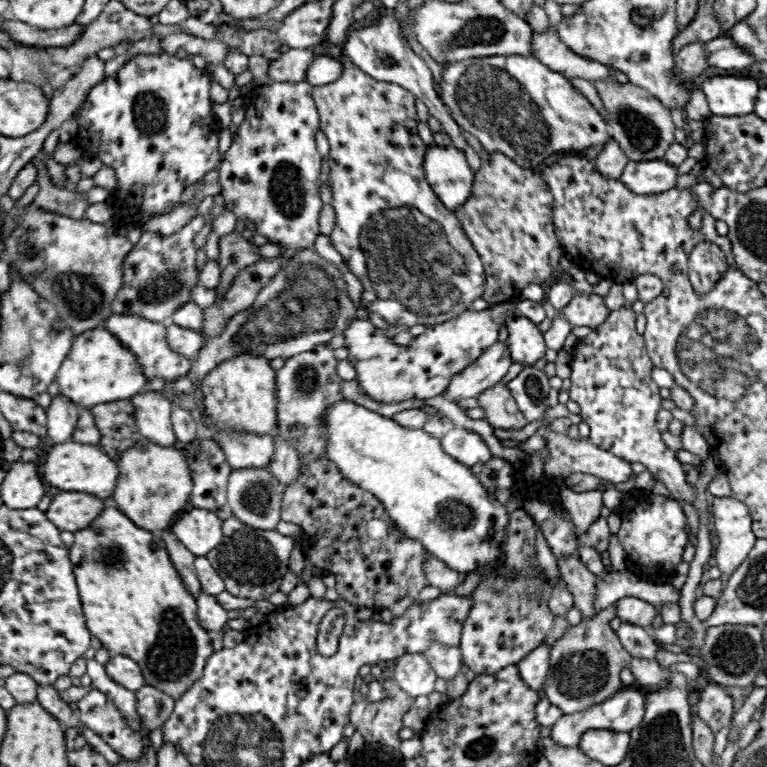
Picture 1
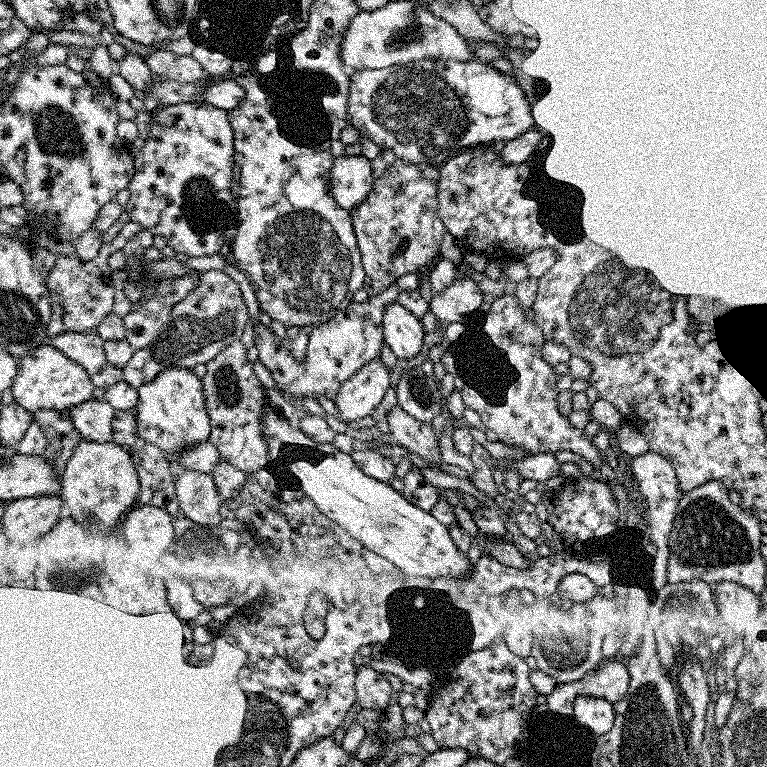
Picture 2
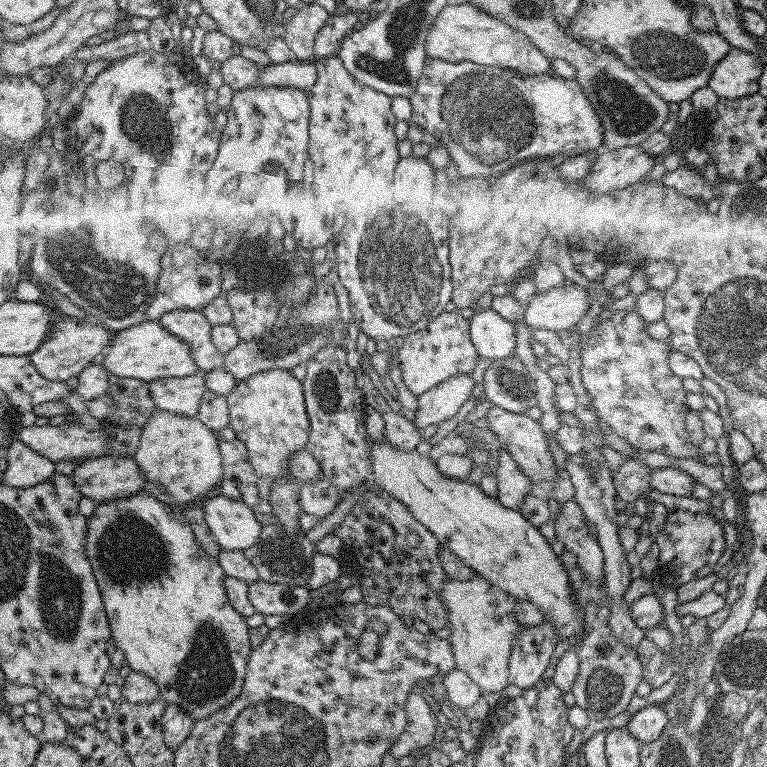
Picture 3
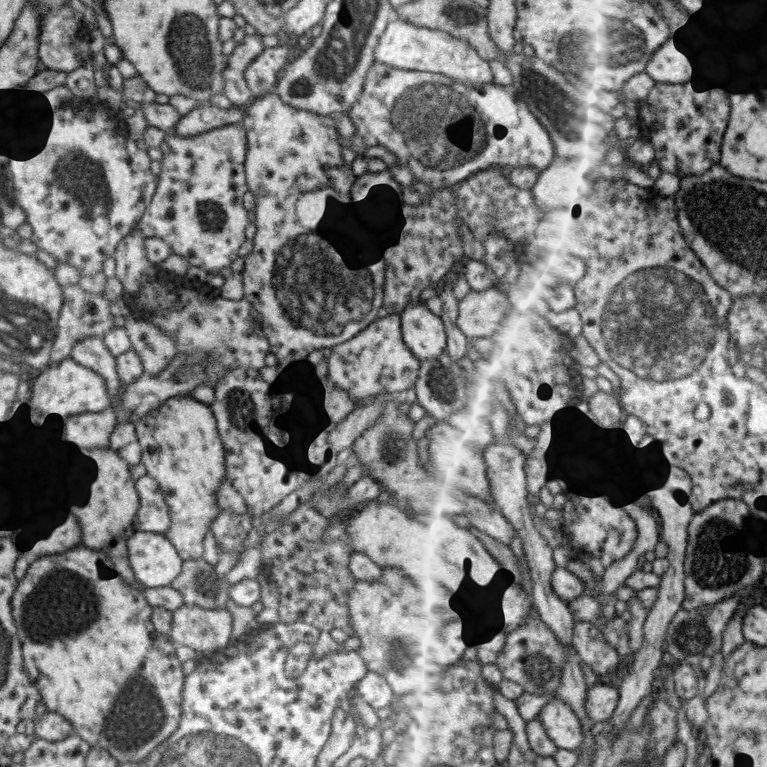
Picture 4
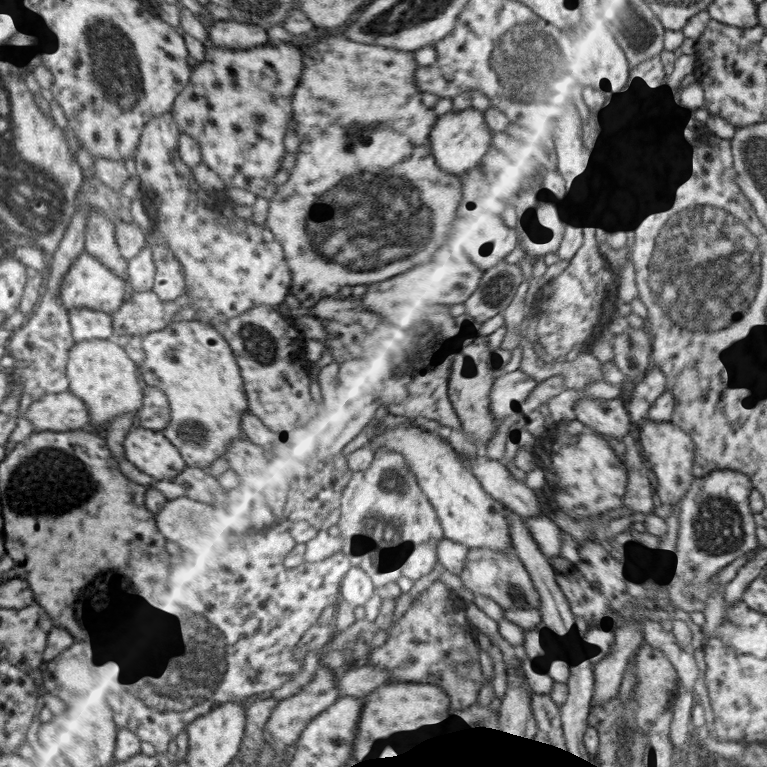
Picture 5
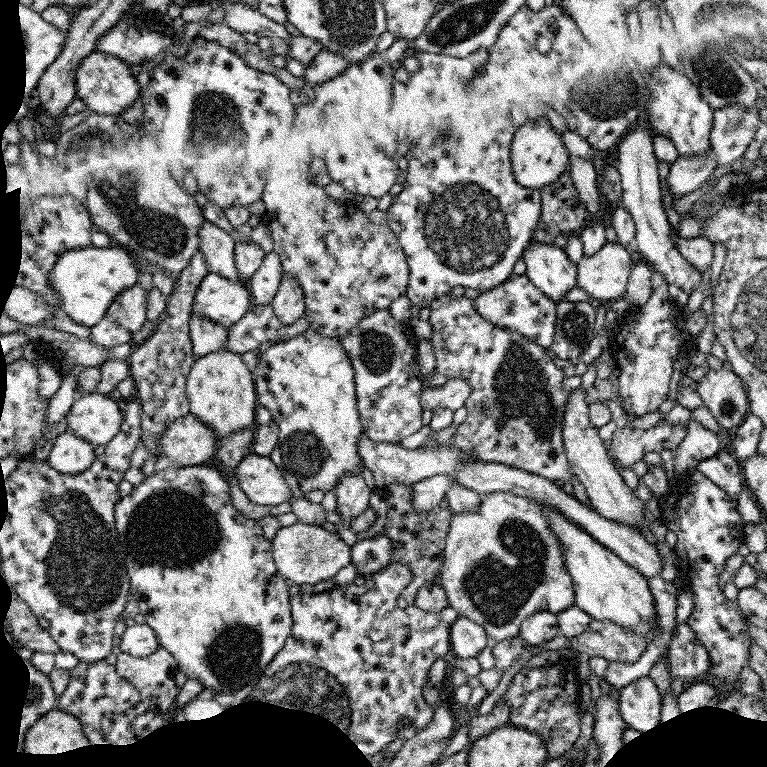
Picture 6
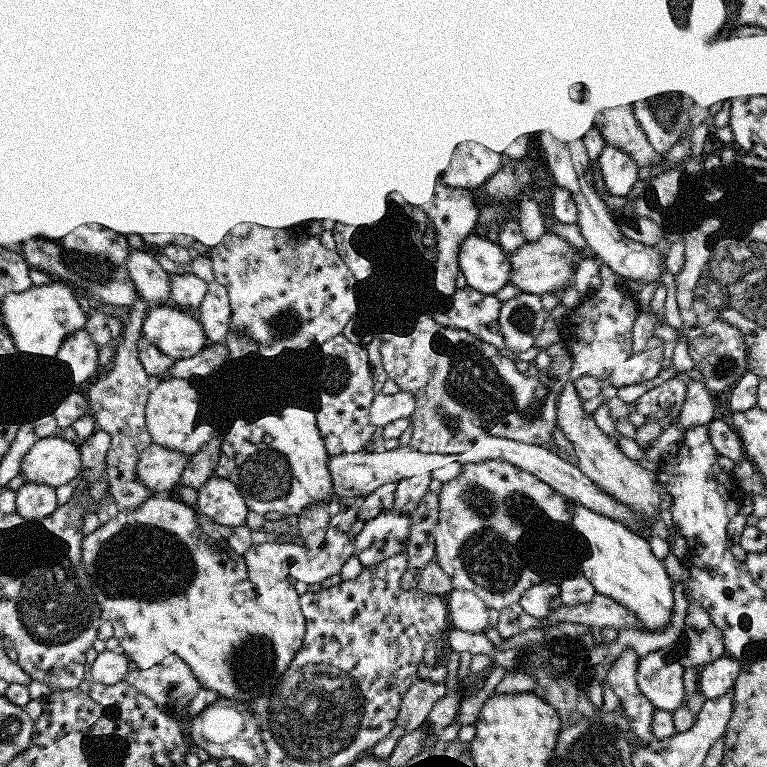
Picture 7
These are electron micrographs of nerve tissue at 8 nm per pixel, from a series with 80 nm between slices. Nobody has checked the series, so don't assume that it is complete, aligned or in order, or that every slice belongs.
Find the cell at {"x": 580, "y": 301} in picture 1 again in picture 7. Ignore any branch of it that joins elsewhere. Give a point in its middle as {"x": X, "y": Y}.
{"x": 539, "y": 268}

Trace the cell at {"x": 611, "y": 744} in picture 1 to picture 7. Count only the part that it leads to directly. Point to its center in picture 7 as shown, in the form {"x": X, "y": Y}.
{"x": 659, "y": 680}

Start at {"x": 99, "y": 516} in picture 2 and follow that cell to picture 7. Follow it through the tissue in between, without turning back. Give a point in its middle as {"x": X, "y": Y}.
{"x": 181, "y": 417}

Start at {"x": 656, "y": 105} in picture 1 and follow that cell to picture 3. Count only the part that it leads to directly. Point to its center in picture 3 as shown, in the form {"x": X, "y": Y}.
{"x": 632, "y": 113}

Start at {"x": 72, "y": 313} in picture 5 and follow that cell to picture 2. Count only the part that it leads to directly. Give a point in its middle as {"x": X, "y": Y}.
{"x": 91, "y": 420}

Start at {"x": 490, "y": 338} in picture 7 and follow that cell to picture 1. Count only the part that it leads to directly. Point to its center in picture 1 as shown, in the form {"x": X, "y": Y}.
{"x": 421, "y": 371}

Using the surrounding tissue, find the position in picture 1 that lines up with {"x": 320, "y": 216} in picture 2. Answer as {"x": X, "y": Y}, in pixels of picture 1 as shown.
{"x": 425, "y": 215}

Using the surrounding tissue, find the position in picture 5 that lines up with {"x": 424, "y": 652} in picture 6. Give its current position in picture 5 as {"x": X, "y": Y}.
{"x": 309, "y": 607}

